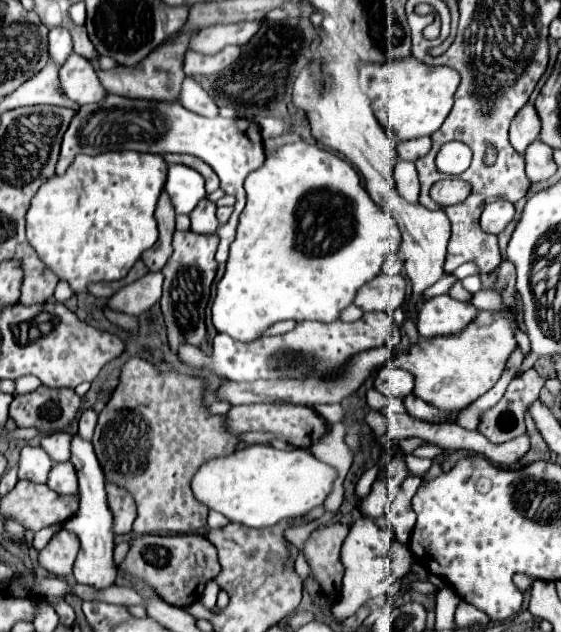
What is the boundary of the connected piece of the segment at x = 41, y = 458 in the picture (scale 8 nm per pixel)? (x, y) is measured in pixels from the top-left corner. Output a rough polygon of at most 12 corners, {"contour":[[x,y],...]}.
{"contour":[[25,445],[17,477],[45,483],[53,461],[41,447]]}

